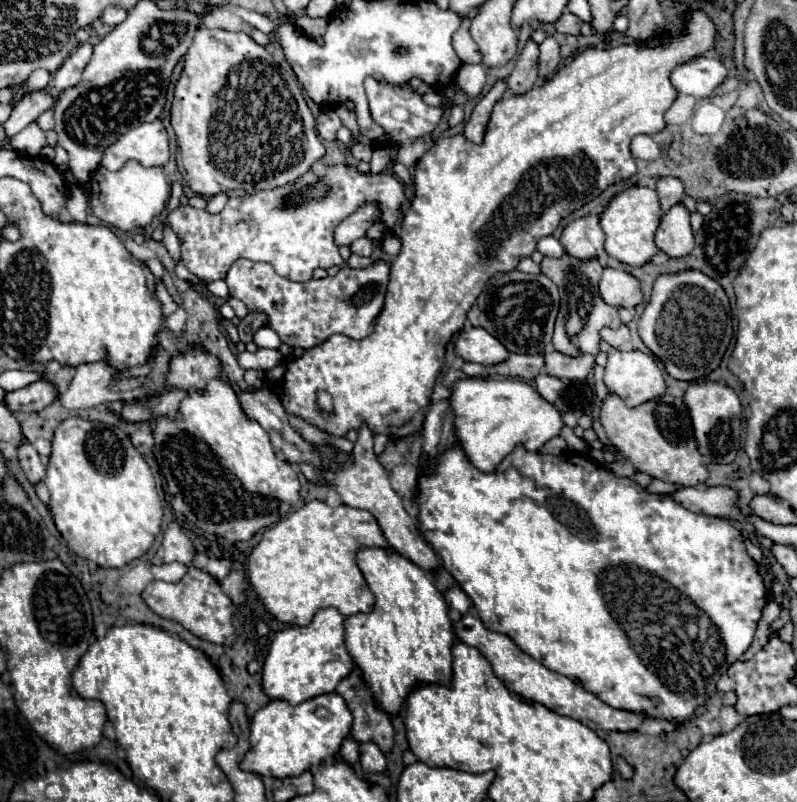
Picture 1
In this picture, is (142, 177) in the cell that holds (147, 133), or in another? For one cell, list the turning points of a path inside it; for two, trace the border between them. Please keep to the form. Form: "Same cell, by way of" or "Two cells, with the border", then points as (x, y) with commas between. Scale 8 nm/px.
Two cells, with the border (100, 167), (117, 171), (131, 160), (140, 162), (145, 168), (164, 167)

